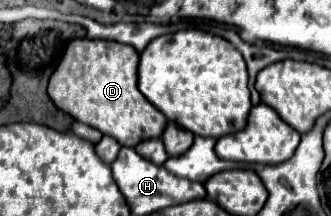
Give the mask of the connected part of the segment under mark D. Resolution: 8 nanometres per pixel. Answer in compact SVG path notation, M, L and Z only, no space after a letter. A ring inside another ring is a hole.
M88 38L72 40L50 76L48 96L62 112L116 138L122 146L136 146L140 140L160 138L168 120L138 90L138 60L138 52L128 48L128 44Z

